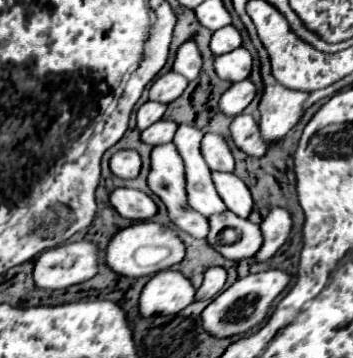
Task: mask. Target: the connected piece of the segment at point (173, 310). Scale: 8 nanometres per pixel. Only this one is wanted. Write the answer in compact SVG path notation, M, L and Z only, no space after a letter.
M163 270L143 286L139 296L139 314L143 318L173 316L189 306L195 300L193 296L195 288L183 274L175 270Z

